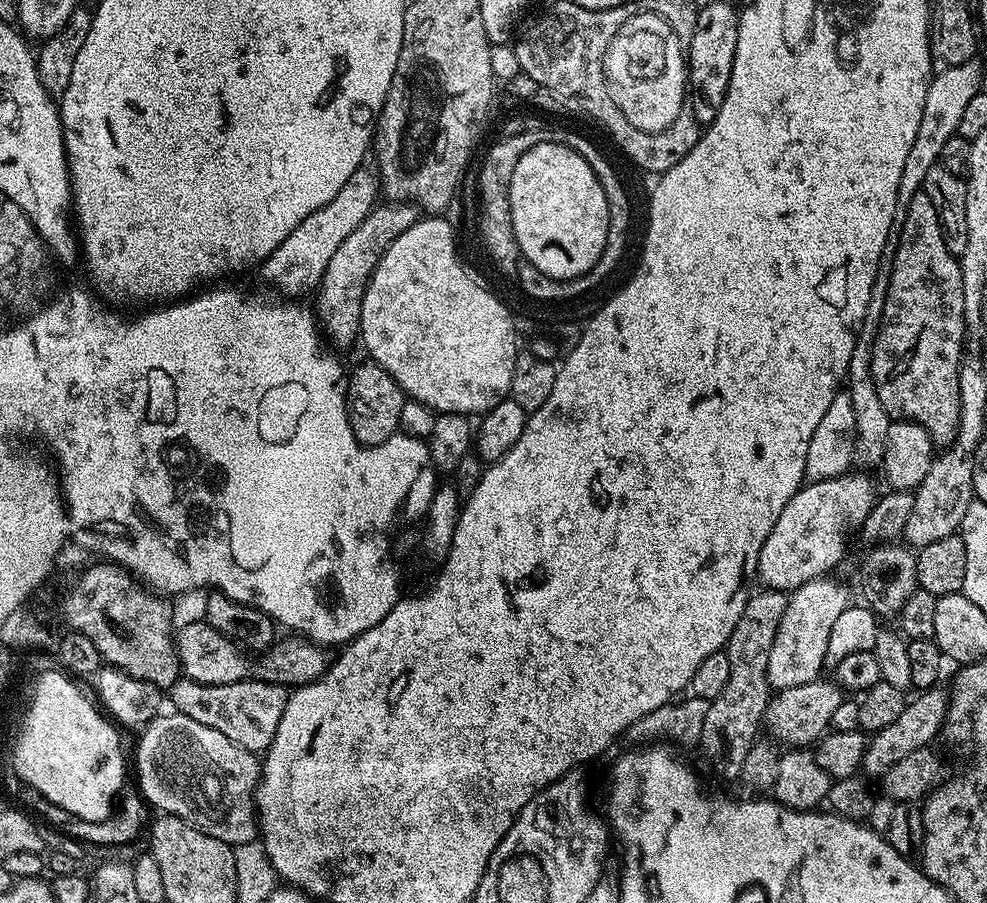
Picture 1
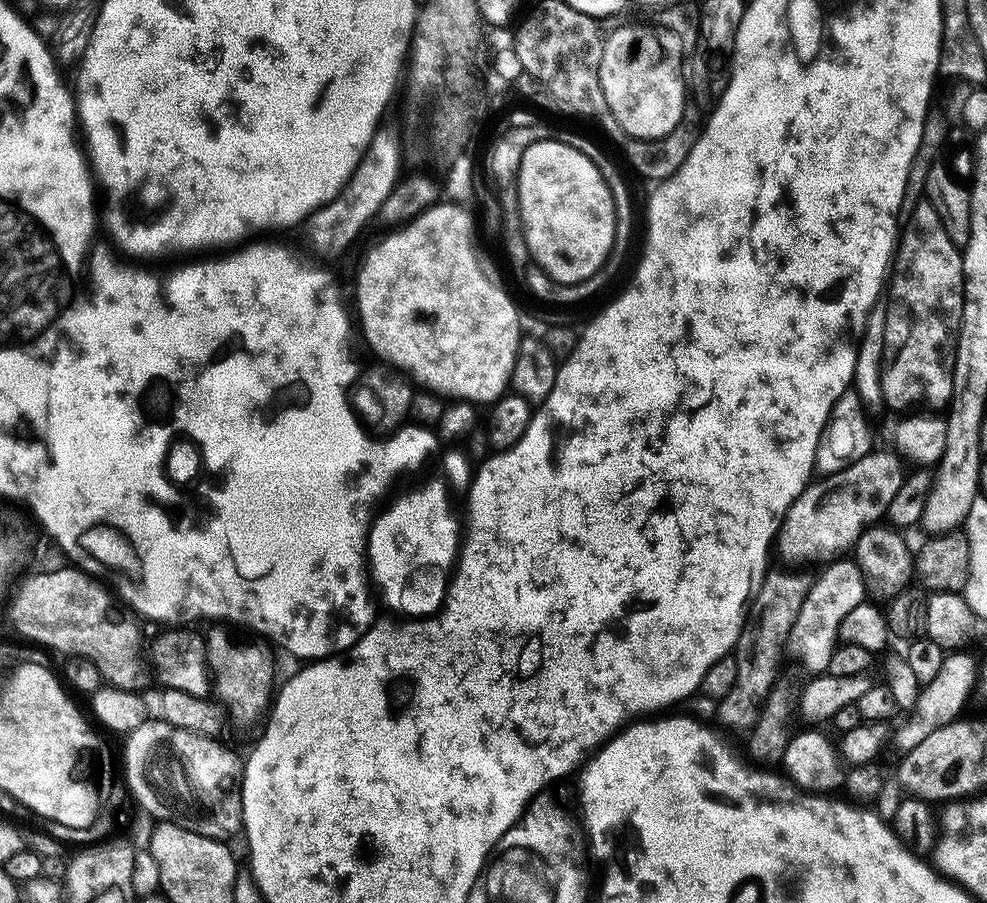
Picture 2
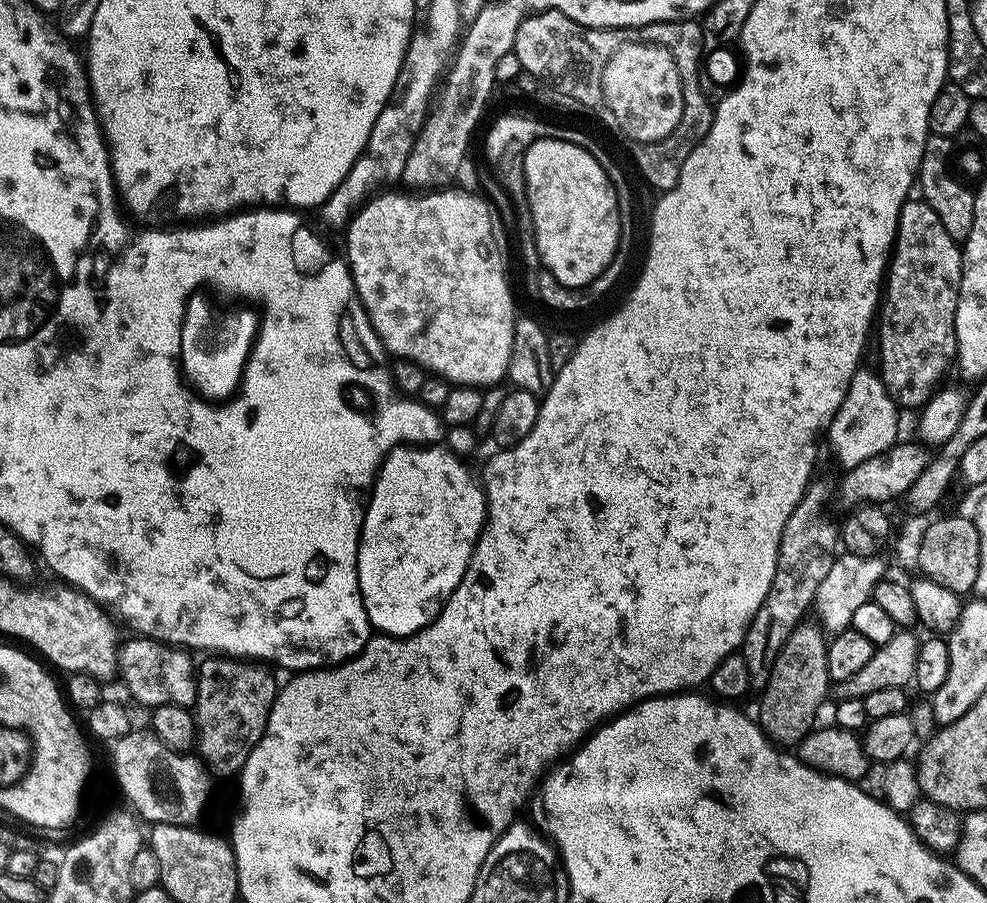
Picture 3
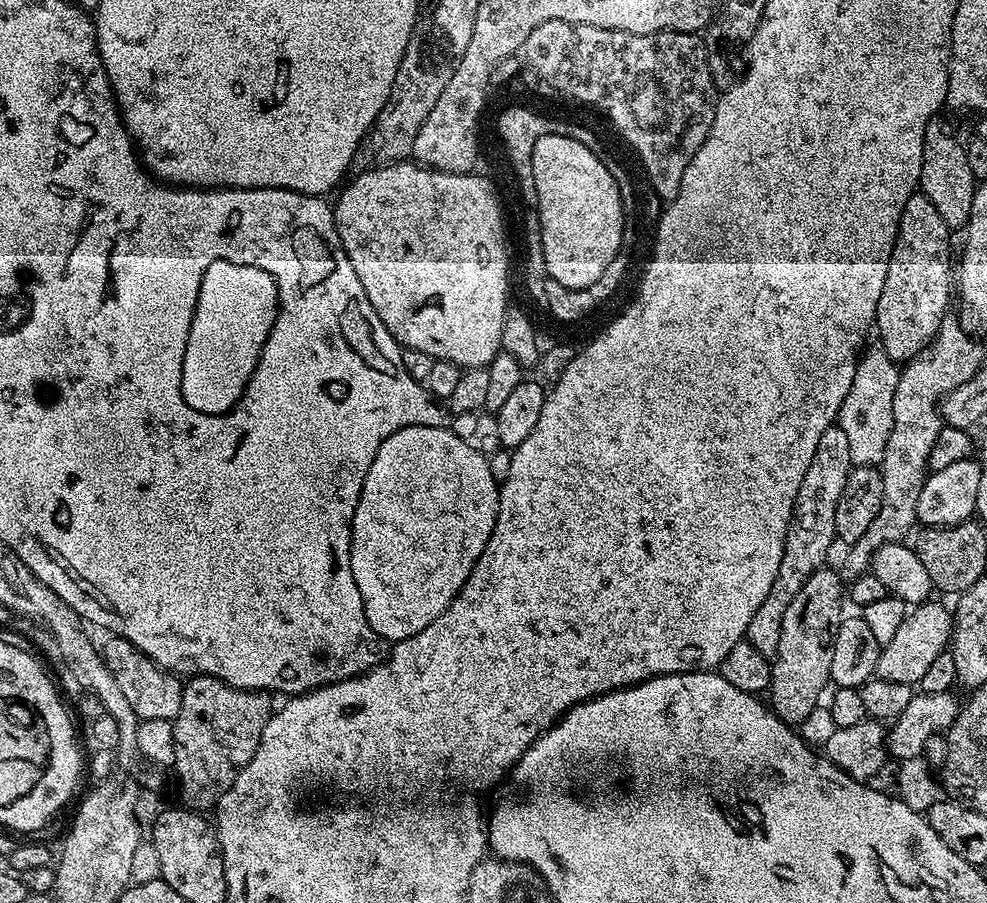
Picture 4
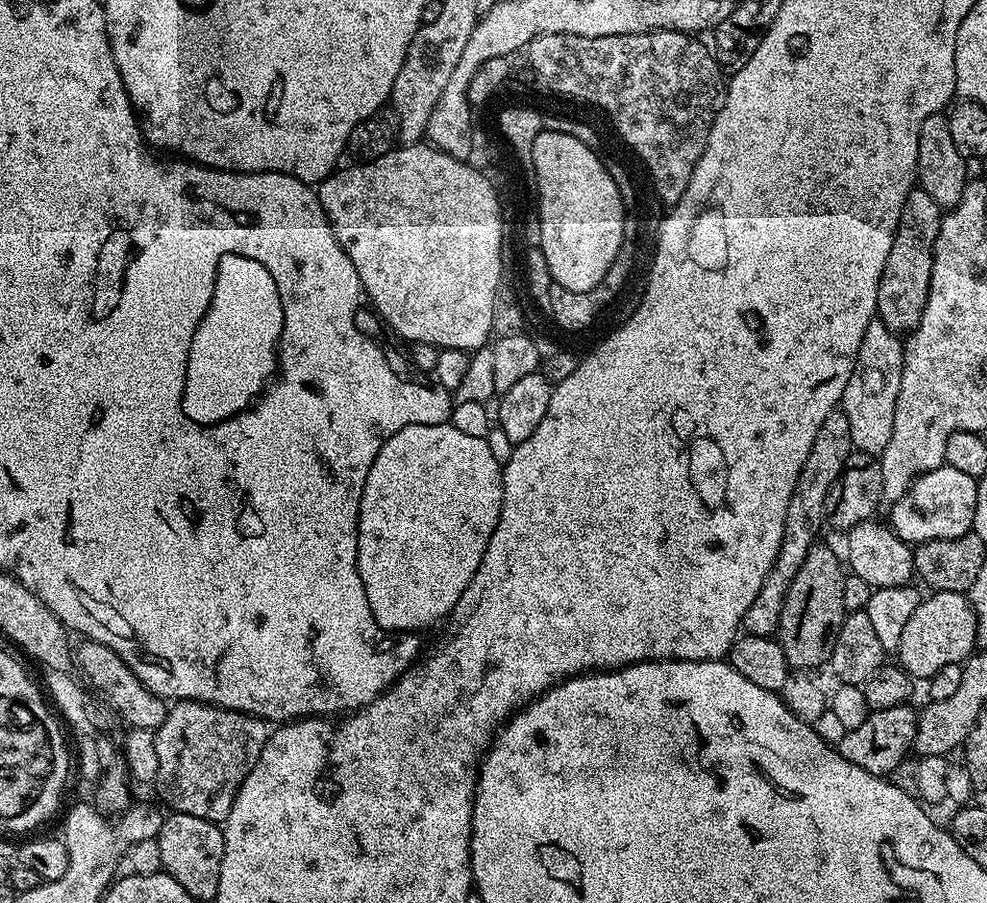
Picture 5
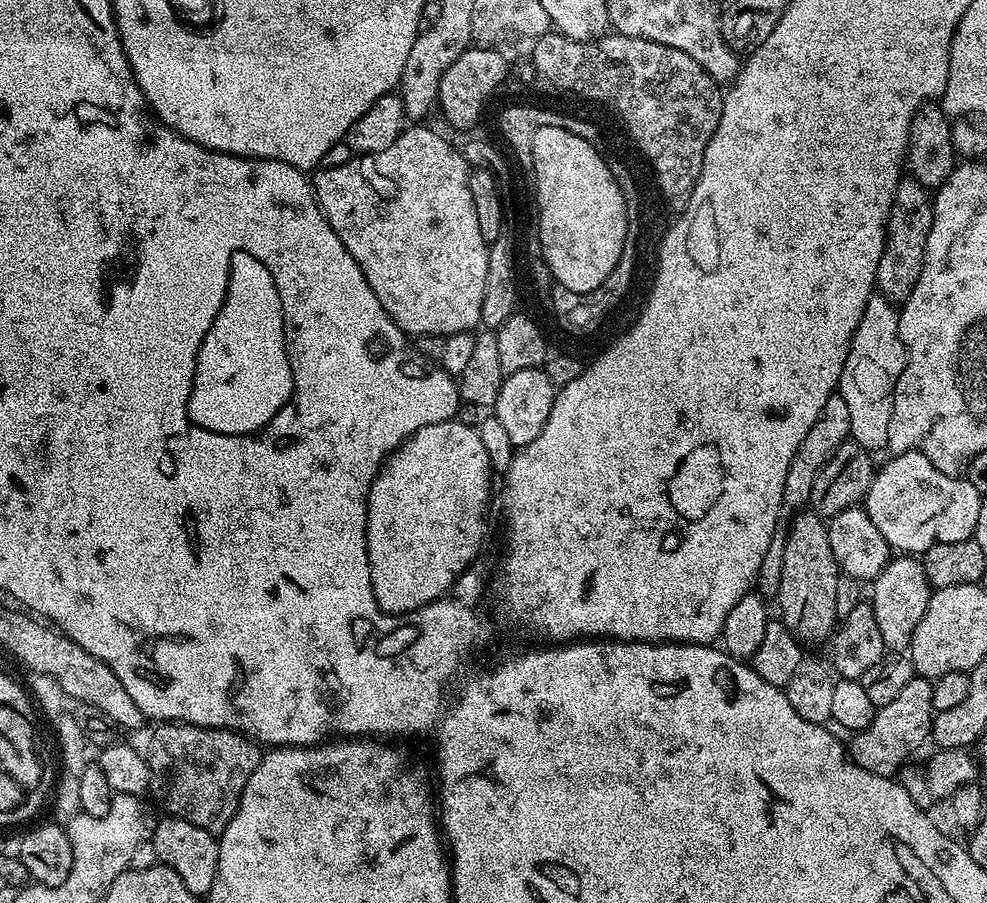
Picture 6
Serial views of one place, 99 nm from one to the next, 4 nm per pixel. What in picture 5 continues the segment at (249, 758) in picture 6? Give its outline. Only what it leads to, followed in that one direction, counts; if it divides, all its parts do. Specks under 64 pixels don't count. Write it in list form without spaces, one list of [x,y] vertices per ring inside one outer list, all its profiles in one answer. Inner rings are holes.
[[[203,700],[175,701],[169,707],[162,726],[154,732],[154,750],[158,753],[154,789],[164,799],[163,807],[172,812],[194,814],[194,818],[206,818],[206,822],[211,824],[223,825],[246,774],[254,770],[262,754],[262,746],[268,741],[269,733],[260,732],[260,727],[261,721],[247,712],[219,708],[216,704],[205,704]]]

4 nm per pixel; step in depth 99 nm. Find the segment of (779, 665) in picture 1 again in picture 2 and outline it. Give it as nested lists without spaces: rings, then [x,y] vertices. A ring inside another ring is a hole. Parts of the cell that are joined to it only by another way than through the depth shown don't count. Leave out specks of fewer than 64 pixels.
[[[836,558],[829,564],[832,565],[820,577],[812,580],[810,590],[806,594],[806,602],[802,602],[798,618],[794,618],[794,630],[790,630],[788,639],[787,651],[798,656],[812,674],[827,673],[830,654],[834,654],[840,640],[842,618],[846,618],[846,614],[850,614],[854,606],[863,604],[866,600],[864,576],[855,559]]]

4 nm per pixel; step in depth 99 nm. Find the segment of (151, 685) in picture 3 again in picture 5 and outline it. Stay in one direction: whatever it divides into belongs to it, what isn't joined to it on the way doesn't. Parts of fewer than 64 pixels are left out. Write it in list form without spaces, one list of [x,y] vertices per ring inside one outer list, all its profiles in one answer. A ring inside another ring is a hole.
[[[84,638],[79,641],[74,648],[74,660],[84,671],[84,676],[97,688],[104,692],[103,699],[125,720],[128,728],[151,728],[153,730],[160,728],[166,718],[169,705],[161,700],[159,696],[154,695],[144,683],[132,673],[130,666],[126,666],[124,659],[120,657],[119,652],[115,652],[110,646],[102,642]]]

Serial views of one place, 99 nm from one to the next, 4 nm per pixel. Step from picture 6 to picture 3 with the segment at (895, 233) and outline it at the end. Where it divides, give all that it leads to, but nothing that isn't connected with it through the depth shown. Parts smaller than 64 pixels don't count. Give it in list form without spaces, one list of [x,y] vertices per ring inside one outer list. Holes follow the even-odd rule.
[[[910,198],[902,206],[898,226],[896,227],[896,242],[892,246],[890,253],[890,263],[886,269],[886,279],[882,285],[882,303],[878,308],[878,332],[880,328],[880,368],[878,375],[888,387],[888,392],[892,399],[896,401],[901,409],[913,408],[919,409],[928,403],[934,389],[941,383],[940,379],[944,376],[944,371],[951,365],[956,358],[956,311],[958,310],[958,290],[960,289],[960,279],[962,278],[962,248],[950,234],[946,234],[945,228],[942,227],[942,221],[939,220],[938,214],[930,210],[930,206],[922,198]]]

